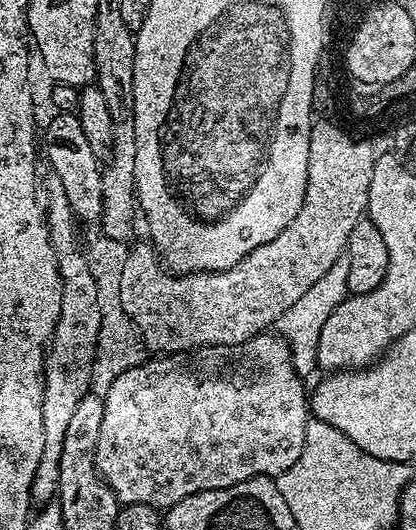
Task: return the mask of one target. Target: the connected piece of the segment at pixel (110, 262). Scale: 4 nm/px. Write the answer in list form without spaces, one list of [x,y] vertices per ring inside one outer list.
[[[100,242],[95,245],[88,243],[84,254],[86,264],[93,272],[97,283],[99,303],[101,304],[101,329],[98,333],[98,346],[95,349],[93,372],[91,373],[90,393],[99,397],[108,394],[114,380],[131,367],[139,366],[146,359],[147,350],[143,345],[142,335],[136,329],[134,322],[121,306],[120,276],[124,267],[128,247],[121,242]]]

